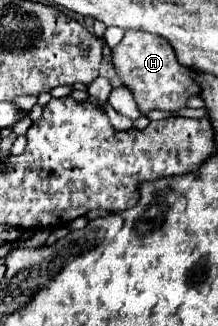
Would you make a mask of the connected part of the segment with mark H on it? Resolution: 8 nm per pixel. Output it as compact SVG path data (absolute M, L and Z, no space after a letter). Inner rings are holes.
M134 30L126 32L120 44L112 48L112 64L122 84L134 94L142 114L148 114L152 110L178 112L186 106L188 98L200 96L202 92L202 86L196 82L198 74L178 64L174 50L166 40L162 40L162 36Z

